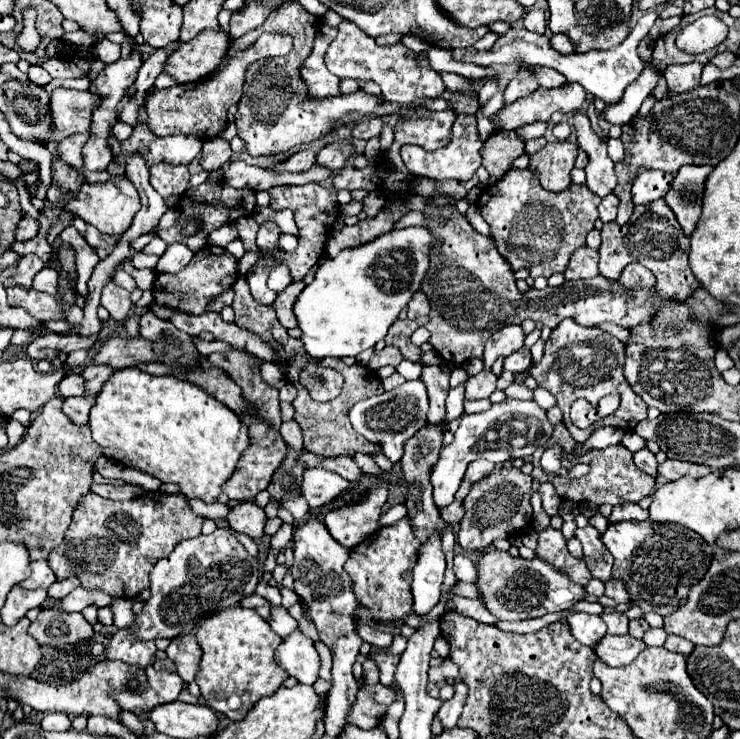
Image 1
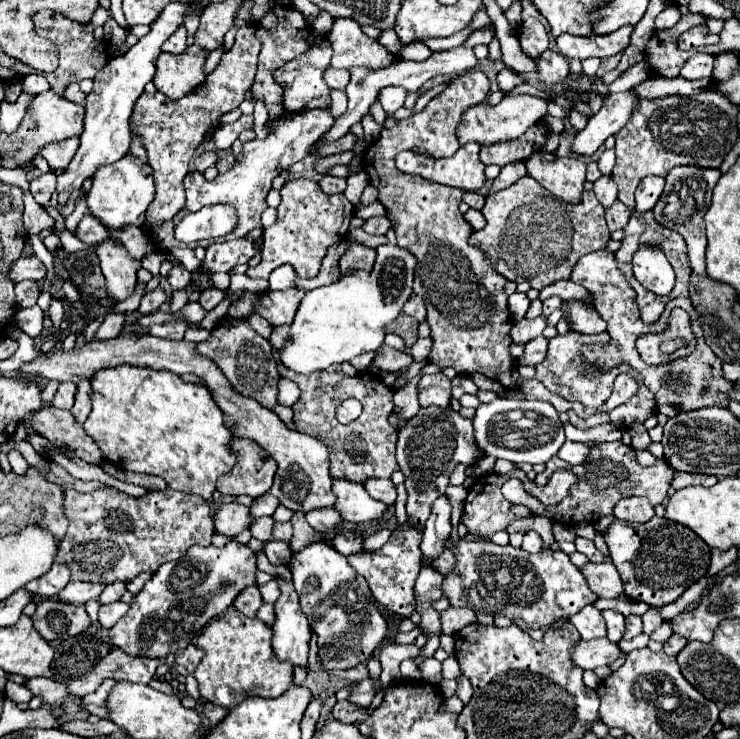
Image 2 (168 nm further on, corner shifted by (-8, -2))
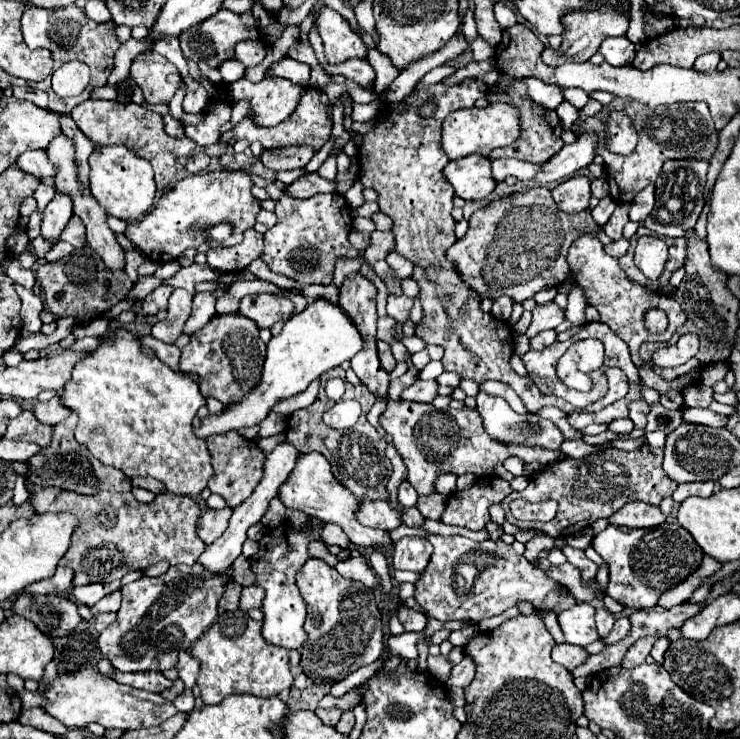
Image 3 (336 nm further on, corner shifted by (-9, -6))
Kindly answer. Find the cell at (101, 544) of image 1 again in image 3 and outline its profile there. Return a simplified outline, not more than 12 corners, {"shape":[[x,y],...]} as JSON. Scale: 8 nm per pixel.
{"shape":[[30,484],[38,514],[78,518],[74,586],[160,560],[194,564],[190,496],[76,494]]}

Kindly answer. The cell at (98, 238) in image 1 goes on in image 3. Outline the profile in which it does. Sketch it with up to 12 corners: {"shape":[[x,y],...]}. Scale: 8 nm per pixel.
{"shape":[[72,216],[62,232],[62,240],[74,248],[86,246],[86,228]]}

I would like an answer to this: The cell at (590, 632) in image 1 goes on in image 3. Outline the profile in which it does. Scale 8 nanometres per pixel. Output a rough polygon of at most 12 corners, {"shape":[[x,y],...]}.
{"shape":[[590,604],[558,614],[568,644],[600,640]]}

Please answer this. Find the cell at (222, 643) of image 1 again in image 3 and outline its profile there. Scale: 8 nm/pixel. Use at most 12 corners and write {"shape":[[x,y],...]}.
{"shape":[[222,612],[190,652],[200,698],[278,696],[292,686],[288,652],[262,622]]}

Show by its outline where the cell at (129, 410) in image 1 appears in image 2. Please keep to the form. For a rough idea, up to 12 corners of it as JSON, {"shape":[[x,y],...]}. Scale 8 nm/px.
{"shape":[[91,376],[103,460],[209,500],[235,464],[207,386]]}

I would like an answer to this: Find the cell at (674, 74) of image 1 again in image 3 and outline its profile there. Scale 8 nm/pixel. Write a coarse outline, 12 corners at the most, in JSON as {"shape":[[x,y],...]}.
{"shape":[[702,54],[694,62],[694,70],[716,70],[720,54]]}

